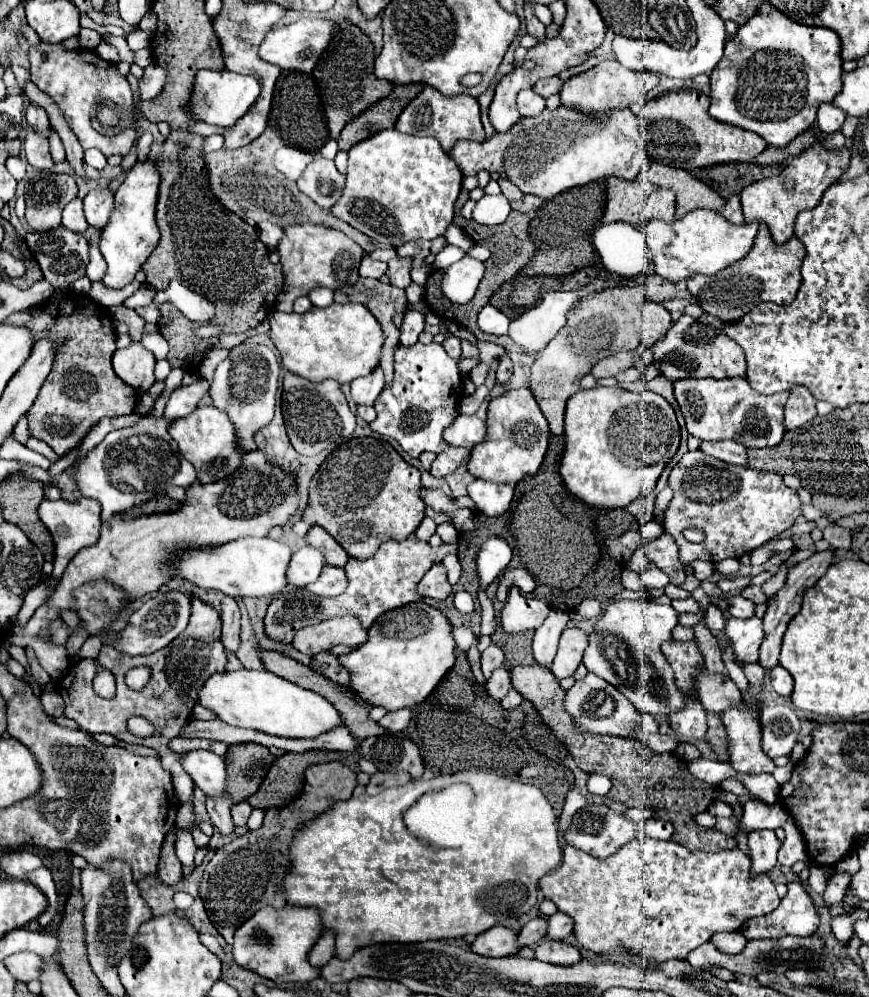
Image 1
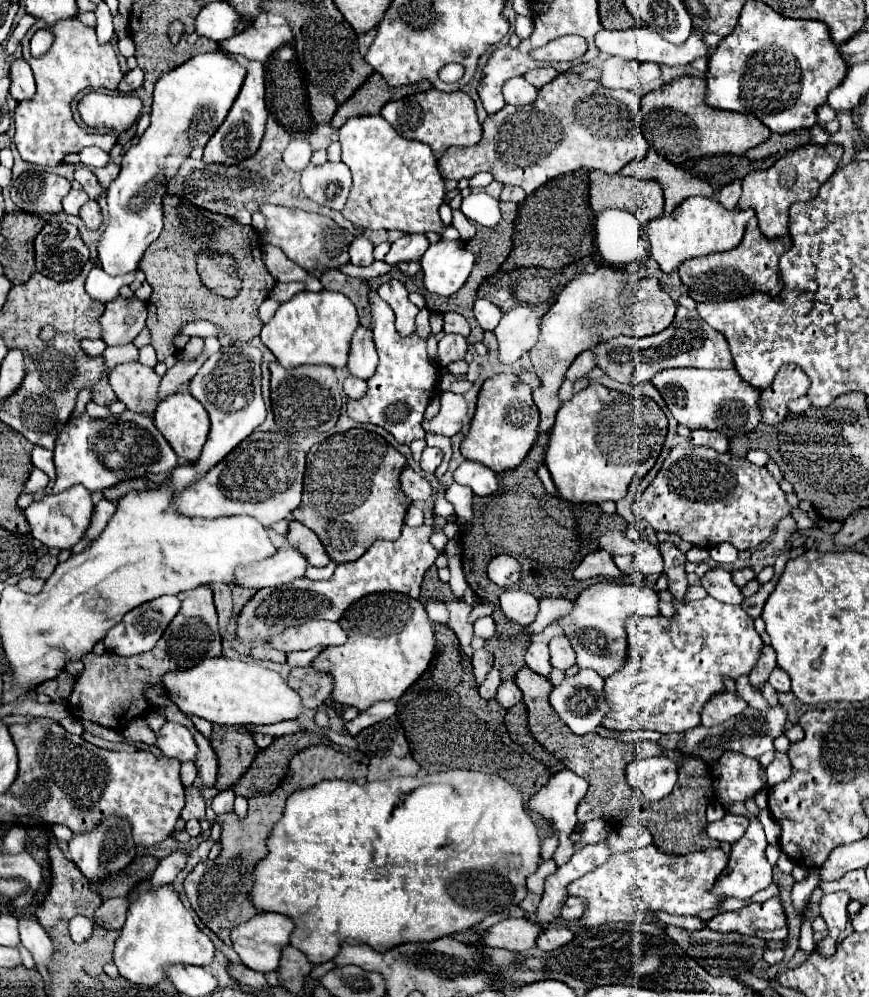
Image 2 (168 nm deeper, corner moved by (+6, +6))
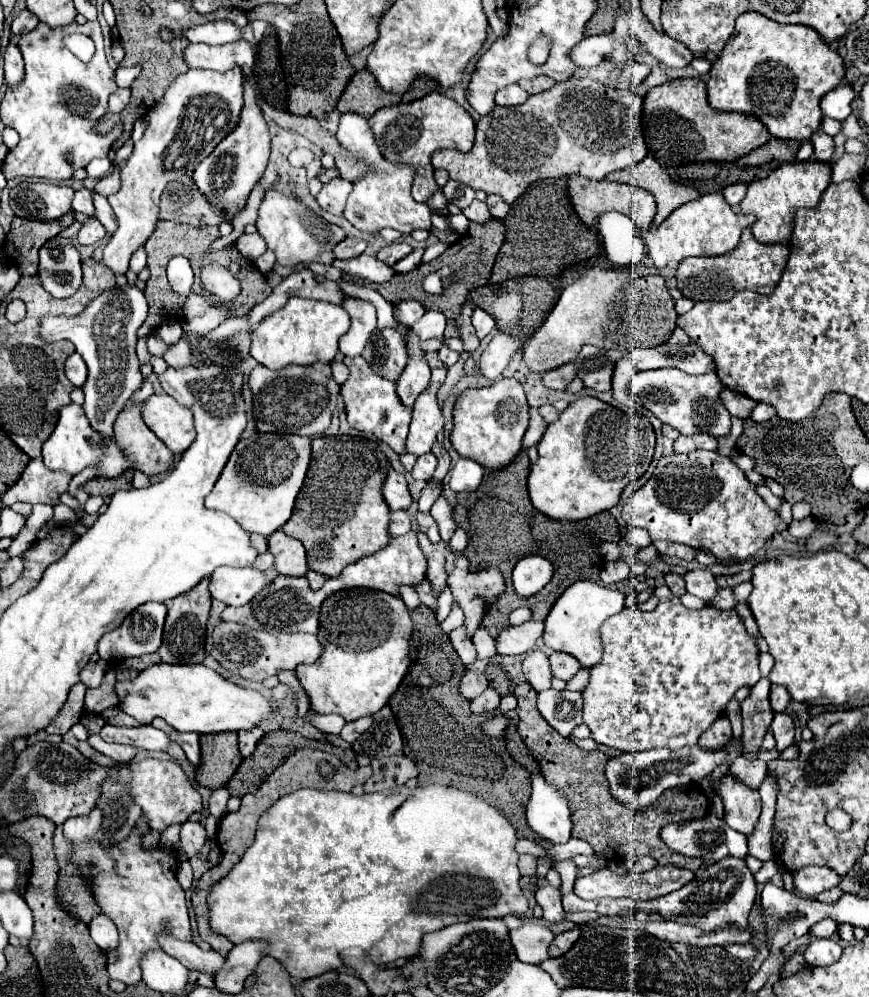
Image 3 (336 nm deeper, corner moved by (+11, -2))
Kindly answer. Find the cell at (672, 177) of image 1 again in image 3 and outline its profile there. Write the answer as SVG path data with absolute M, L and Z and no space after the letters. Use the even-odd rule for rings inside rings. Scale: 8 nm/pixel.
M647 156L645 160L637 162L631 168L617 170L617 172L609 174L605 180L635 184L635 186L651 192L657 202L657 214L655 214L653 226L659 226L681 204L687 204L687 202L699 198L699 192L695 188L673 182L669 178L669 174L665 172L665 168L659 166L657 160L653 160L653 156Z

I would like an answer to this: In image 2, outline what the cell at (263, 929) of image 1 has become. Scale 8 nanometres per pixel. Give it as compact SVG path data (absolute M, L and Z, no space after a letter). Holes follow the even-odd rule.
M260 912L254 918L250 918L246 924L240 924L238 928L234 928L234 932L230 932L230 938L232 938L232 946L244 966L258 970L262 974L268 974L268 972L278 970L282 948L290 944L292 930L294 930L292 918L288 918L284 914L276 914L276 912Z

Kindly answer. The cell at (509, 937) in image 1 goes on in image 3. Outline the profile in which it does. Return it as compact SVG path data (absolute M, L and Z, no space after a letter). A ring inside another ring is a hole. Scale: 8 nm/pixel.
M527 922L517 930L511 930L511 942L517 958L527 964L541 964L549 958L549 944L555 934L545 924Z

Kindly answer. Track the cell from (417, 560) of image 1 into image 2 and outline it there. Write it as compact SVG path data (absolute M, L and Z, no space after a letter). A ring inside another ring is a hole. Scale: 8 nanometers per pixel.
M402 526L402 536L394 542L390 540L376 540L364 556L354 562L344 562L336 566L336 572L330 580L312 582L306 576L278 586L278 588L262 588L258 590L252 600L244 606L238 616L238 636L250 648L254 658L264 658L272 662L284 662L286 654L270 648L268 638L284 632L290 626L298 626L312 618L322 618L330 622L340 622L344 612L356 604L362 596L374 592L402 592L412 598L418 598L420 584L426 570L434 564L438 552L430 544L434 528L432 526Z

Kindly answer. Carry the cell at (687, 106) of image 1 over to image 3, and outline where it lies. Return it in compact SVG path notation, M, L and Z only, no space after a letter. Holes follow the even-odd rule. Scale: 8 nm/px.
M681 78L655 86L645 96L643 132L649 154L665 168L687 162L733 162L769 142L769 130L755 116L743 112L717 112L707 102L701 78Z

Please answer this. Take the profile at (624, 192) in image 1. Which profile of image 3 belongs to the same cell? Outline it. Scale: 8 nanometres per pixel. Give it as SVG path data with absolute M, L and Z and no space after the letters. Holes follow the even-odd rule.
M571 176L569 178L569 200L571 200L577 216L587 226L593 226L595 220L603 212L609 212L609 210L617 210L617 212L627 214L641 230L645 230L653 222L653 216L655 216L655 198L647 190L637 188L633 184L619 184L619 182L607 182L607 180L595 182L595 180L589 180L589 178Z

